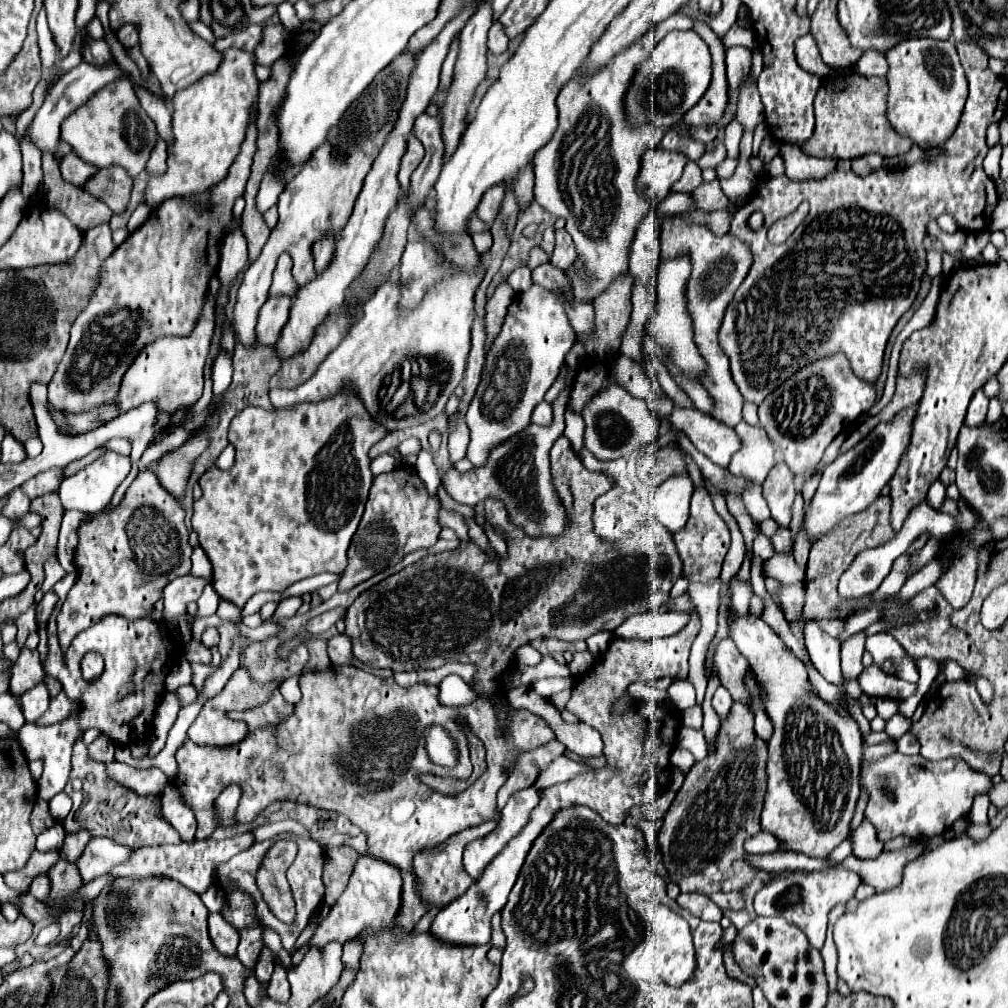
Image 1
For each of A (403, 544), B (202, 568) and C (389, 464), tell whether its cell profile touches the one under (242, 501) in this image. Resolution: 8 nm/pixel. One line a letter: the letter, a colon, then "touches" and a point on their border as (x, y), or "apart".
A: touches (357, 526)
B: touches (208, 560)
C: touches (370, 469)

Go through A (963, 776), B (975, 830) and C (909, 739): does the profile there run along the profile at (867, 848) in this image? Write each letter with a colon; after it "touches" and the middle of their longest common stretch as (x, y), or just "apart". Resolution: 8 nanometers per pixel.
A: touches (875, 830)
B: apart
C: apart

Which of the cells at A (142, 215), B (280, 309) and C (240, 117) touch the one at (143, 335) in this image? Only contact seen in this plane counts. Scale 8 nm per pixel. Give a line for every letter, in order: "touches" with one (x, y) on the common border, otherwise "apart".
A: touches (144, 222)
B: apart
C: touches (236, 155)

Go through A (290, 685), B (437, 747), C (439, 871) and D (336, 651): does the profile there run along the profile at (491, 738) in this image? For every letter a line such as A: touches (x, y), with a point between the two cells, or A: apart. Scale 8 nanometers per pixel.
A: touches (300, 690)
B: touches (425, 738)
C: touches (448, 837)
D: touches (341, 665)

